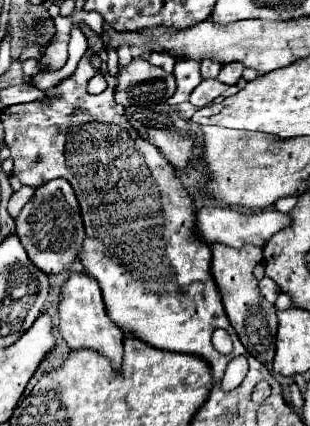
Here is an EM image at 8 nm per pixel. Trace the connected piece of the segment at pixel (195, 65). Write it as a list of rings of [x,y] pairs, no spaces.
[[[177,60],[173,76],[177,80],[177,92],[171,96],[171,100],[167,100],[167,104],[171,104],[171,106],[187,102],[193,88],[199,86],[199,82],[201,82],[199,62],[195,62],[195,60]]]

